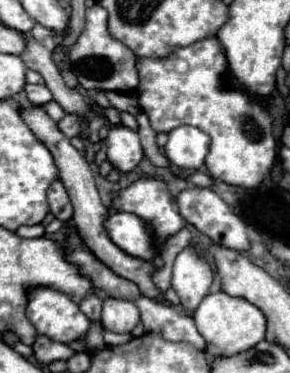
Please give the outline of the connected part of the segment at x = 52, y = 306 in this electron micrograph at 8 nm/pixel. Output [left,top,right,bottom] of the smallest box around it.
[26,287,90,343]

